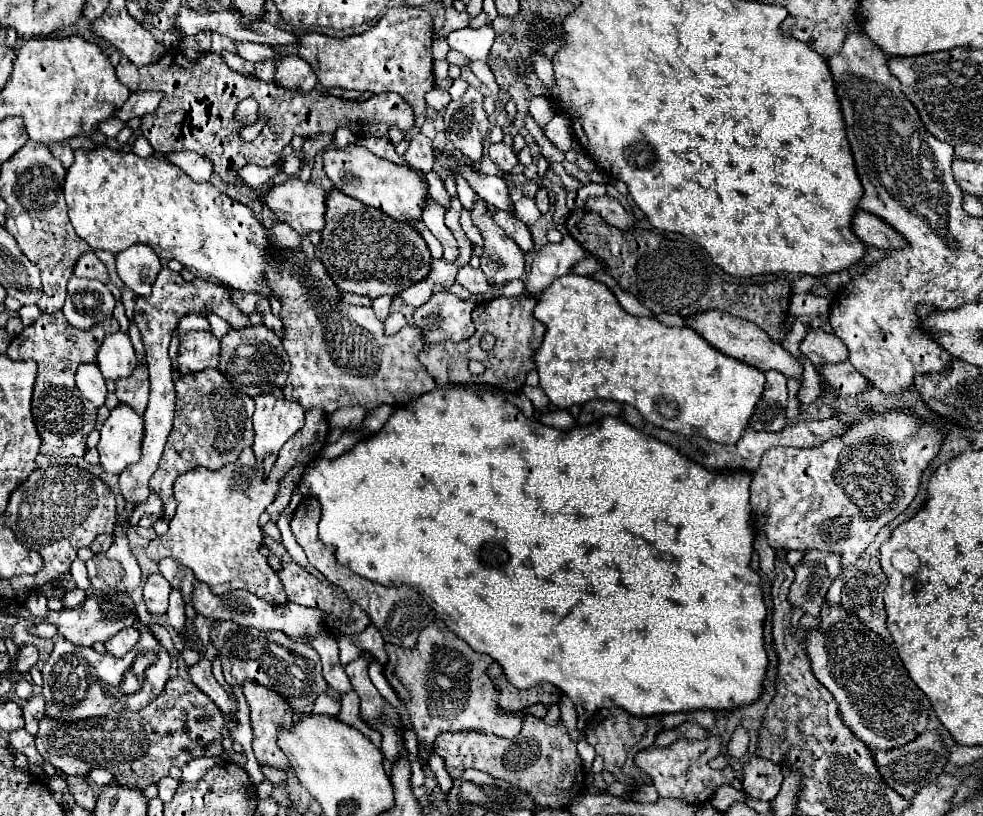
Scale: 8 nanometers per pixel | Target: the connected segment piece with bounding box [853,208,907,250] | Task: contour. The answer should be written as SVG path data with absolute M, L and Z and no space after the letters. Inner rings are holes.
M857 208L857 212L853 214L853 232L865 246L873 246L879 250L899 250L907 244L897 230L893 232L889 224L861 208Z

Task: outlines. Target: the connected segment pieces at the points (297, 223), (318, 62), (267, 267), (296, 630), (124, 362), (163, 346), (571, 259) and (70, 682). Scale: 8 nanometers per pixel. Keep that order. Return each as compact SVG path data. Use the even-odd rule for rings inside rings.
M293 176L283 184L269 188L265 202L281 222L287 222L295 232L299 232L303 242L309 240L309 232L323 230L327 192L319 184L301 182Z
M415 6L391 8L369 32L349 38L329 38L323 34L303 34L297 44L271 46L277 56L299 56L307 60L319 82L327 88L369 90L373 94L395 92L407 100L415 112L415 128L425 122L425 94L433 88L433 22L431 14Z
M97 146L91 152L77 150L75 162L67 170L65 178L65 200L77 236L93 250L117 254L141 242L151 246L163 262L177 260L185 268L193 268L201 276L215 278L225 286L245 294L255 292L265 298L279 298L279 318L285 326L283 346L291 362L283 396L301 404L305 410L321 408L327 414L333 414L345 406L363 406L369 414L381 404L389 404L393 408L407 406L409 400L417 400L423 396L423 392L431 392L435 388L435 380L417 360L419 350L425 348L423 332L419 332L419 328L407 324L395 336L387 336L383 322L377 320L373 308L349 306L341 302L341 292L319 258L309 260L303 248L275 248L269 242L263 224L255 218L249 206L229 198L209 182L193 182L187 174L183 174L181 168L167 162L163 156L153 154L151 158L139 158L133 152L115 152L107 146Z
M165 558L159 562L159 572L163 574L163 578L169 580L169 584L175 590L181 592L185 604L191 604L199 614L203 614L209 620L231 620L235 624L253 626L259 630L281 630L283 634L287 634L289 638L295 638L295 640L301 640L301 636L305 636L305 634L315 636L325 630L323 612L319 612L317 608L305 608L305 606L299 606L293 602L275 606L275 604L269 604L269 602L257 598L255 594L251 594L247 590L235 590L235 592L217 596L207 588L207 584L195 580L195 574L191 572L191 568L183 568L179 562L175 562L171 558Z
M123 332L109 334L99 348L97 366L105 380L119 380L131 376L131 372L137 368L137 358L129 336Z
M161 268L161 272L157 274L157 280L153 284L153 294L151 296L139 296L135 302L135 318L133 322L137 324L139 332L141 332L141 340L145 346L145 356L147 356L147 370L149 370L149 384L151 384L151 396L149 396L149 404L147 410L143 414L145 420L145 430L143 430L143 444L141 444L141 460L133 466L127 466L127 470L119 476L121 482L121 492L125 496L125 500L131 500L133 504L139 504L143 500L147 500L149 496L149 478L153 476L153 472L159 466L159 458L163 454L167 436L171 432L171 424L173 424L173 414L175 414L175 388L173 388L173 366L171 360L167 356L167 348L169 348L169 340L171 340L171 330L177 326L177 322L187 314L187 312L195 312L195 314L219 314L223 320L227 320L233 328L247 328L249 324L249 316L241 314L229 300L229 288L225 286L217 286L213 282L207 280L193 280L193 282L185 282L181 278L181 274L169 270L169 268Z
M565 236L559 244L545 244L533 256L531 272L525 278L527 294L539 296L553 280L571 272L571 266L585 258L585 250L579 242Z
M137 624L137 630L139 642L121 658L107 652L99 654L93 648L79 648L69 644L69 640L57 638L51 656L41 668L47 716L57 720L79 720L121 710L141 710L151 704L165 690L171 656L145 624Z

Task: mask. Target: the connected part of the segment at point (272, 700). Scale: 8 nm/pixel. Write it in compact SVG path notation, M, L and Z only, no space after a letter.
M243 684L241 686L245 698L247 698L247 704L249 704L249 710L251 710L251 726L253 726L253 752L255 752L255 758L259 764L267 764L267 766L273 766L273 768L281 768L281 770L287 770L289 768L289 762L287 758L283 756L281 748L277 746L277 736L283 728L291 728L293 724L293 708L283 700L279 698L277 692L271 692L269 688L263 688L261 684Z

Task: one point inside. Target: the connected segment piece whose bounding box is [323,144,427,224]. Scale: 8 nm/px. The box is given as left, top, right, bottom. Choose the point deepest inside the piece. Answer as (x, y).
(397, 190)

